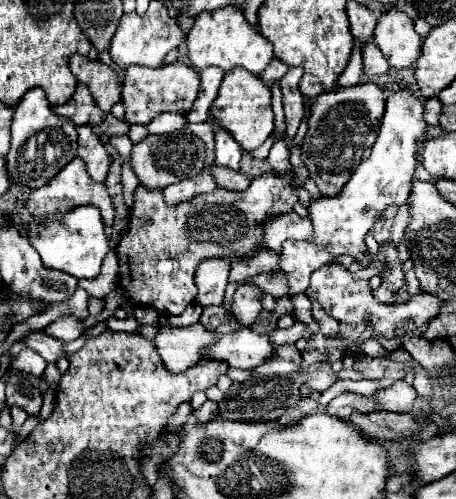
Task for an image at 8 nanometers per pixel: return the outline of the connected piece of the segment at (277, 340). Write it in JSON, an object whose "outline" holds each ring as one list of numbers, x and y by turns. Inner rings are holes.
{"outline":[[291,326,291,328,287,328,287,330,273,330,271,334,269,334,269,340,271,340,271,344,273,346,281,346,281,344,295,344,299,338,301,338,301,332,303,332,303,328,305,326,301,326,301,330,297,332,297,330,293,330,295,326]]}

